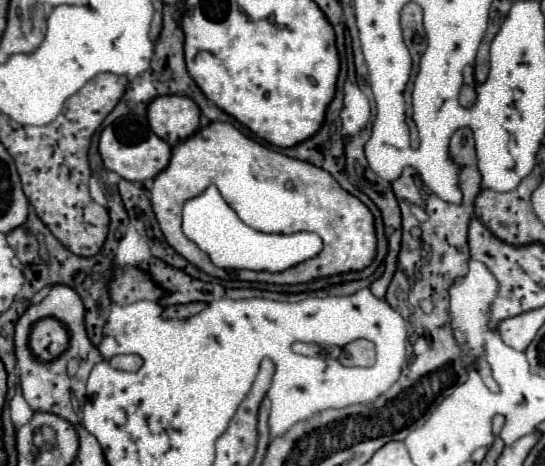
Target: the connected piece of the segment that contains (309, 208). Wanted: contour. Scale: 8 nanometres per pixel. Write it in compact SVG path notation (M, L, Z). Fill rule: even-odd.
M211 122L207 128L201 128L197 134L193 134L193 138L187 138L173 148L169 166L153 180L151 190L153 212L159 220L165 240L187 262L211 276L227 278L227 272L213 266L211 258L181 230L183 202L199 196L211 184L219 188L225 202L253 230L275 234L307 230L321 236L325 246L317 258L293 266L281 274L265 274L265 282L269 284L303 284L323 276L359 272L375 260L377 234L371 210L359 198L343 190L327 170L269 150L267 146L239 132L229 122ZM287 180L293 182L293 190L285 188Z

